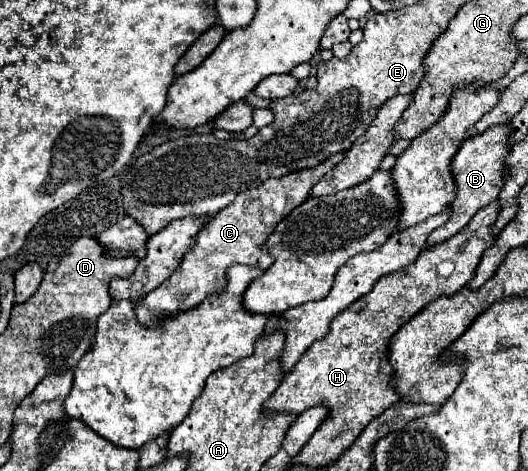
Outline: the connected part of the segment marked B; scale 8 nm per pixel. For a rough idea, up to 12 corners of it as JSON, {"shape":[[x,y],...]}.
{"shape":[[509,125],[465,139],[449,165],[451,219],[427,249],[497,199]]}

